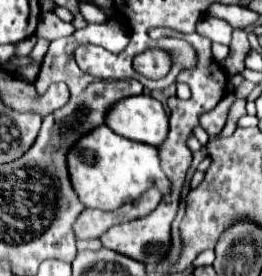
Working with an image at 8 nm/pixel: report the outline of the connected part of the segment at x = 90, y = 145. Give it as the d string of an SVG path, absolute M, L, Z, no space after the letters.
M99 126L97 130L85 134L85 138L69 150L67 166L73 190L85 208L117 210L139 198L151 186L157 186L163 194L169 192L169 180L159 166L157 148L117 136L107 126Z

